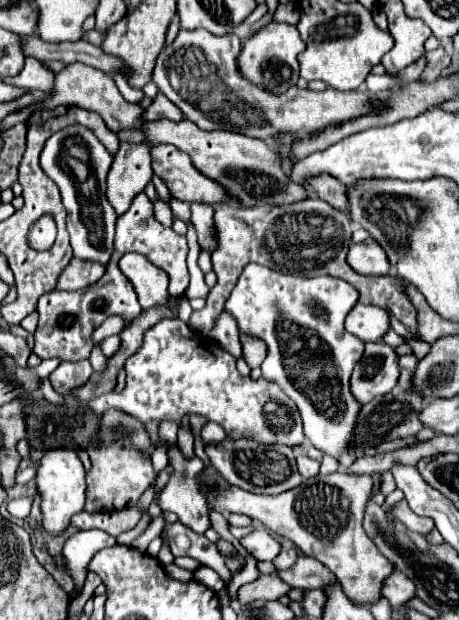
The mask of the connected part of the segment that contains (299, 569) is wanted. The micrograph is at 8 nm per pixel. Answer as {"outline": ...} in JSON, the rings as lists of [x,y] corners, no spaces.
{"outline":[[[299,558],[295,566],[279,572],[279,576],[291,588],[303,588],[303,590],[313,590],[313,588],[325,590],[329,582],[337,582],[335,574],[327,566],[321,566],[321,562],[317,562],[315,558]]]}

